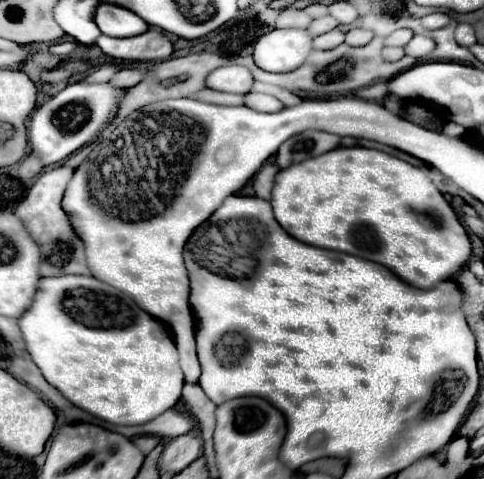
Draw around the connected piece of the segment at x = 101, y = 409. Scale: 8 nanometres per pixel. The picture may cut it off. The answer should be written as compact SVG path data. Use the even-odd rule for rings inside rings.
M92 276L42 278L34 304L28 308L28 312L24 312L18 324L26 340L26 350L42 370L42 376L74 406L100 420L120 426L144 424L160 416L164 410L170 410L180 400L184 374L180 374L178 350L166 324L140 310L140 306L134 304L134 300L124 292ZM68 296L72 296L72 316L64 310L64 300Z

